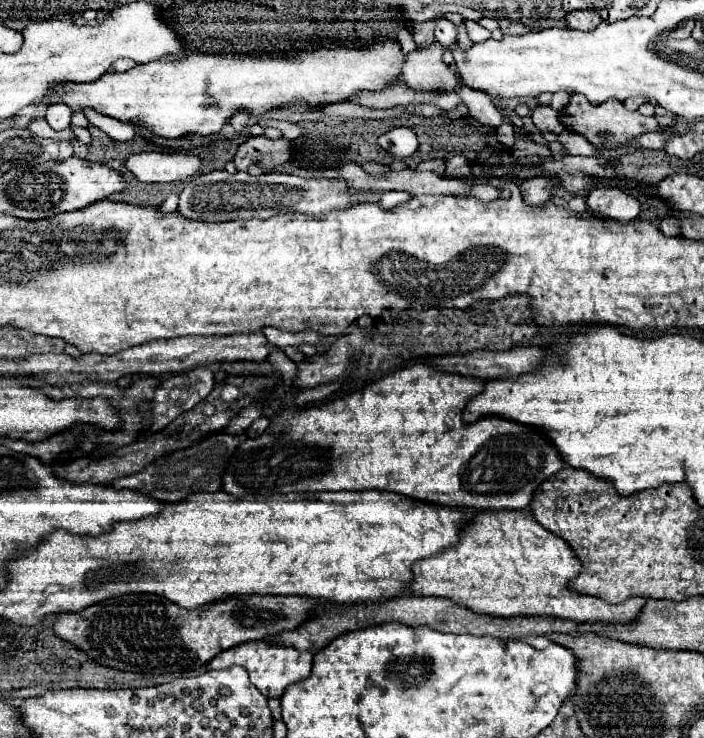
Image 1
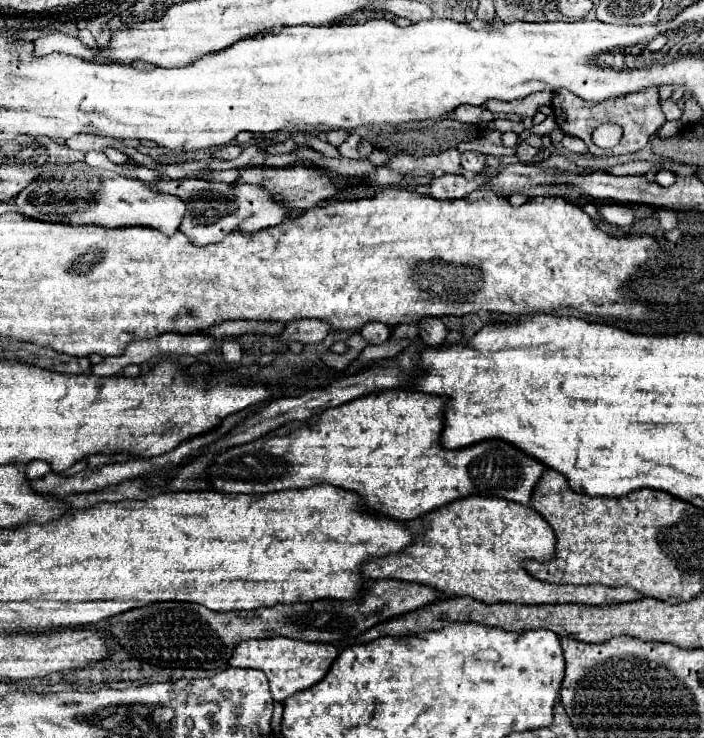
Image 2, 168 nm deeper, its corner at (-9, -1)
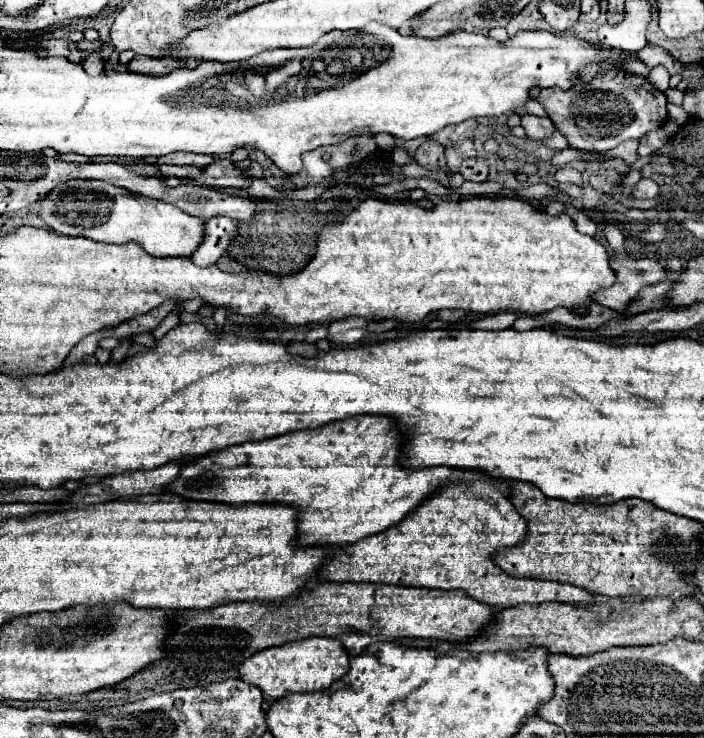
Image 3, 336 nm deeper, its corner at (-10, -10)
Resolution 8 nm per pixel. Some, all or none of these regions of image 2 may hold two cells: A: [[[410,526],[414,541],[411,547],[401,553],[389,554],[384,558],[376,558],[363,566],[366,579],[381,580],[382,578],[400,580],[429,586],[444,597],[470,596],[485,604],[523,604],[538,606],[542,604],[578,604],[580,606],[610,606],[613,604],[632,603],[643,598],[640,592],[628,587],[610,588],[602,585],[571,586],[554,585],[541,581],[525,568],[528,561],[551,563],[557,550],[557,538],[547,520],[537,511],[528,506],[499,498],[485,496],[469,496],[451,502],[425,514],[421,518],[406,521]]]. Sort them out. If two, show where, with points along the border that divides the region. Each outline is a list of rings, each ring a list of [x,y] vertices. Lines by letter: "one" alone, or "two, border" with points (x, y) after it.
A: one

